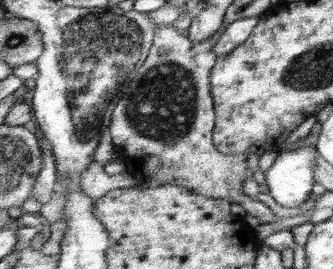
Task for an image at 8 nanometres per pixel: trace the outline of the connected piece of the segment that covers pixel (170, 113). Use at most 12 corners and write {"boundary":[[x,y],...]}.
{"boundary":[[157,24],[116,100],[114,152],[166,184],[277,217],[242,192],[256,154],[220,153],[213,46]]}

